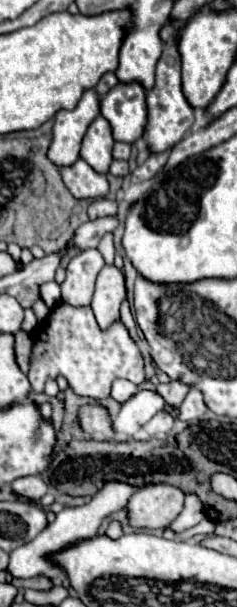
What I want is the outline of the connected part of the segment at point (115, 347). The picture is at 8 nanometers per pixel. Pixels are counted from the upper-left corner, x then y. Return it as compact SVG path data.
M67 304L55 306L47 322L33 332L29 382L35 392L41 392L45 380L57 378L59 374L67 378L69 386L79 396L89 396L93 400L107 398L115 378L127 378L133 384L141 384L145 380L143 356L123 322L115 322L109 330L101 330L89 306L73 308Z

